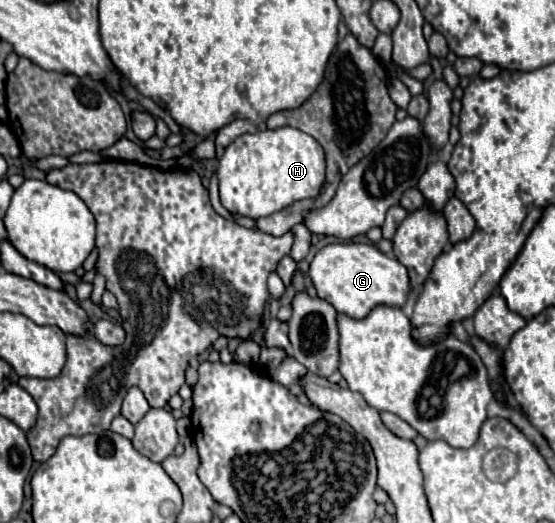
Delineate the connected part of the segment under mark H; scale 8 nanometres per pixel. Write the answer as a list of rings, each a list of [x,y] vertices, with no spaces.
[[[278,127],[236,137],[218,161],[220,203],[250,219],[268,217],[296,201],[318,197],[324,185],[324,149],[308,133],[294,127]]]

